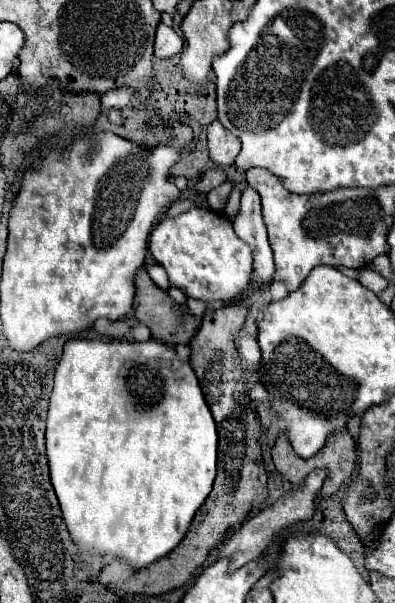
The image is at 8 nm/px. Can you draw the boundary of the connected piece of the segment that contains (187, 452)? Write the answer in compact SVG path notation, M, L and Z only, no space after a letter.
M73 338L65 344L59 366L55 368L55 384L49 398L49 412L47 412L47 432L45 432L45 446L47 446L47 460L49 460L49 474L51 484L55 488L63 520L67 524L67 530L71 534L73 544L79 548L79 552L89 552L91 556L111 556L125 560L133 570L143 570L151 562L161 560L167 556L177 542L181 542L193 522L193 516L207 500L213 480L215 480L215 468L218 462L219 434L217 426L213 422L213 416L209 414L207 402L201 394L197 376L193 374L191 366L177 360L177 354L171 346L159 344L157 340L149 342L125 342L125 340L83 340Z

